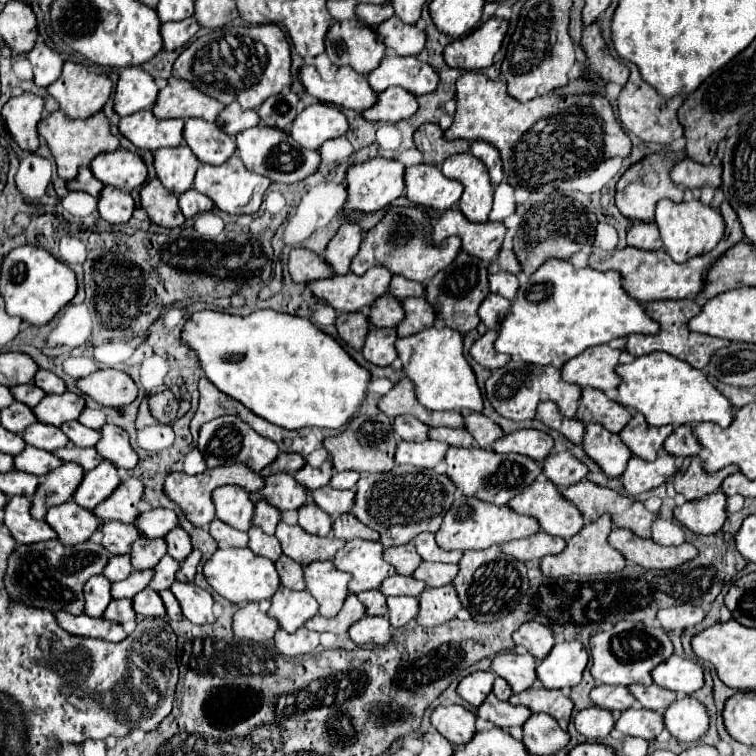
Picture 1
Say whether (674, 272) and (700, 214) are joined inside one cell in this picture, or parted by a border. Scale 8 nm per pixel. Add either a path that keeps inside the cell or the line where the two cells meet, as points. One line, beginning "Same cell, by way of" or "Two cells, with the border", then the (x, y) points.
Two cells, with the border (664, 248), (677, 263), (684, 263), (691, 257), (697, 257), (697, 255), (704, 255), (712, 251), (723, 239), (726, 229), (725, 220), (720, 208)

